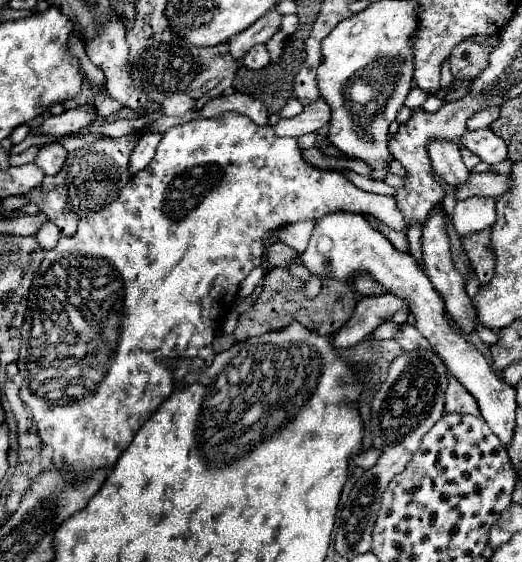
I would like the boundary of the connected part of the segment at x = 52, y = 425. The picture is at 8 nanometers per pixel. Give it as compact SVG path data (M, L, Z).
M229 111L229 113L221 113L219 117L213 117L213 119L197 117L189 123L167 129L161 137L161 143L157 145L155 157L147 165L147 169L133 175L131 181L121 189L119 197L113 203L109 203L105 209L81 219L77 235L73 235L73 237L61 235L57 247L45 253L43 263L31 283L25 323L21 327L23 347L19 351L17 367L23 377L21 399L31 409L33 421L39 427L39 435L41 435L43 443L53 449L51 463L57 467L61 467L61 463L69 465L69 469L65 469L67 471L65 475L69 475L69 479L83 479L95 469L113 467L115 461L119 459L119 455L133 441L135 433L155 413L155 409L159 409L159 405L177 389L177 385L187 387L187 385L203 379L203 377L199 377L199 373L193 371L181 383L177 383L173 377L173 365L175 365L173 361L175 359L203 359L207 365L215 357L213 339L221 331L227 309L233 305L233 299L239 291L239 283L251 273L251 269L261 265L263 237L269 231L281 229L283 225L291 225L291 223L305 221L305 219L319 219L331 211L369 213L369 215L377 217L381 223L385 223L397 231L406 231L407 228L403 221L403 215L399 213L399 209L395 205L395 197L361 191L341 171L323 171L323 169L311 167L309 163L303 161L297 139L277 137L273 133L271 125L259 127L249 117Z

